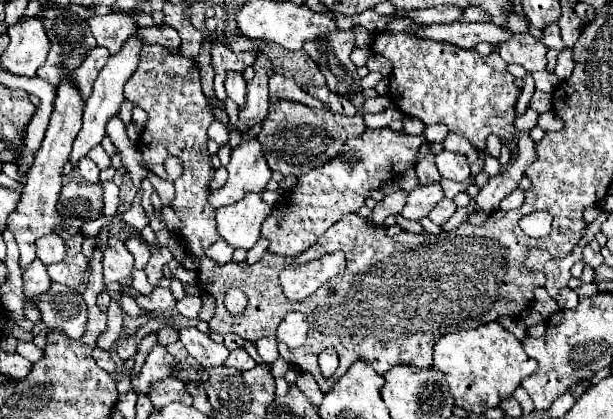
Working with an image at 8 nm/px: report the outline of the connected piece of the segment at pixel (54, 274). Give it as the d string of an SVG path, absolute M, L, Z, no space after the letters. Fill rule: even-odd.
M80 252L73 257L67 257L59 263L47 265L49 277L55 283L63 283L69 287L77 287L84 280L84 271L88 268L88 261L85 255Z

